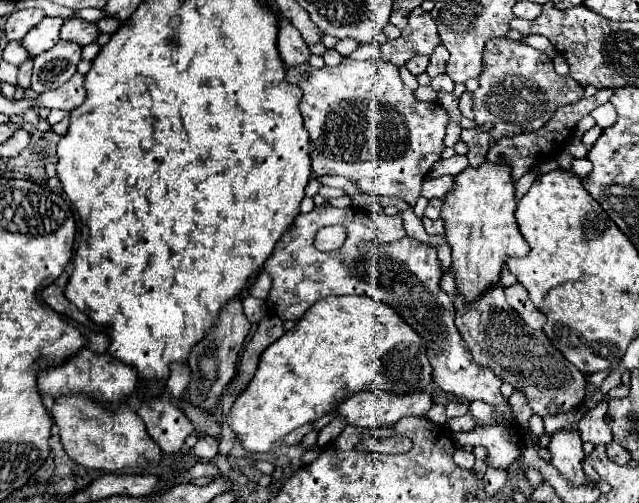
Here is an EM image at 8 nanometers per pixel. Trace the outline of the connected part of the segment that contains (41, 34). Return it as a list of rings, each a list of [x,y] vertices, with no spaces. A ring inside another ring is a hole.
[[[44,17],[36,27],[32,27],[24,39],[22,39],[22,45],[26,47],[26,51],[36,57],[44,51],[48,51],[50,47],[54,47],[58,41],[60,41],[60,35],[58,31],[62,29],[62,23],[64,19],[62,17]]]

